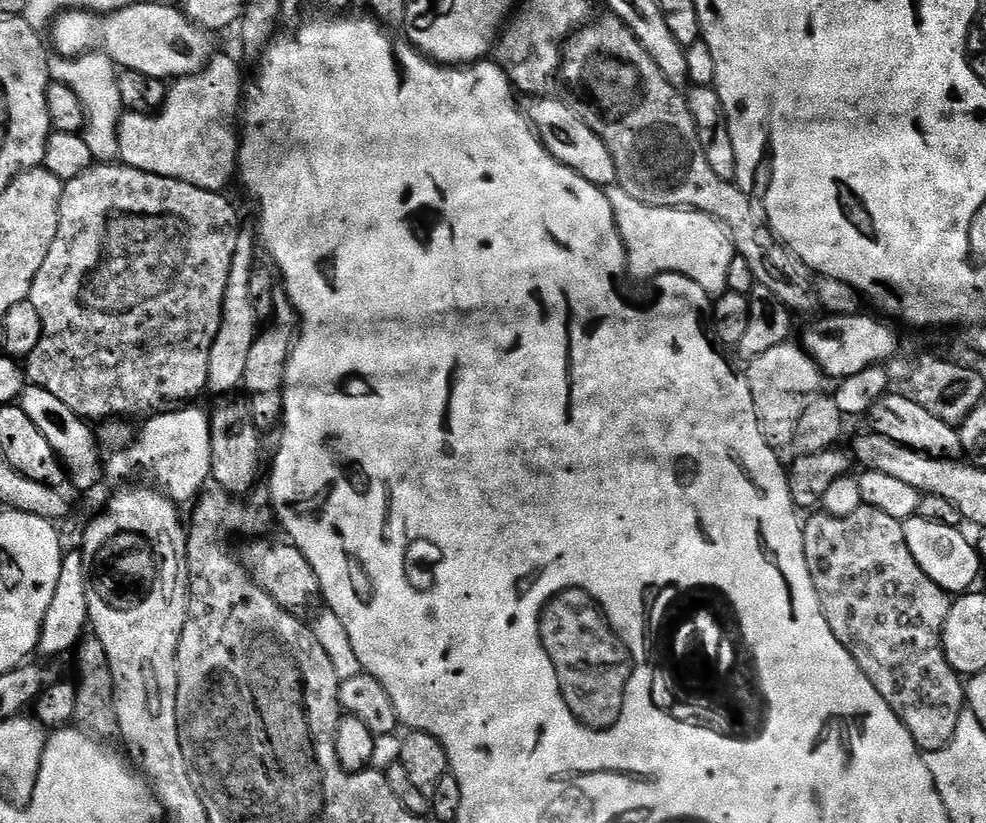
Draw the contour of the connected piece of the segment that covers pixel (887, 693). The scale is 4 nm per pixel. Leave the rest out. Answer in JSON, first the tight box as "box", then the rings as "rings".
{"box":[803,504,966,754],"rings":[[[861,504],[854,514],[832,516],[820,510],[803,521],[804,553],[810,578],[814,578],[814,590],[818,590],[818,602],[834,638],[846,646],[846,650],[858,662],[862,674],[874,682],[874,690],[886,698],[890,710],[910,730],[914,742],[920,751],[927,754],[942,750],[950,738],[954,738],[954,729],[958,718],[966,711],[964,699],[965,681],[946,662],[942,650],[942,626],[946,614],[950,614],[953,597],[942,591],[933,580],[914,562],[910,546],[906,546],[906,534],[903,523],[882,510],[874,510],[868,504]]]}

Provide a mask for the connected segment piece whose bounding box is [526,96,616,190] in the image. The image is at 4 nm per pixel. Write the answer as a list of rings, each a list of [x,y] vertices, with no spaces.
[[[541,96],[527,101],[526,115],[529,124],[536,130],[537,136],[546,146],[546,150],[558,162],[570,166],[586,182],[597,184],[599,188],[609,189],[616,184],[616,167],[614,158],[610,158],[610,150],[606,150],[606,142],[586,126],[579,111],[571,103],[563,104],[552,96]]]

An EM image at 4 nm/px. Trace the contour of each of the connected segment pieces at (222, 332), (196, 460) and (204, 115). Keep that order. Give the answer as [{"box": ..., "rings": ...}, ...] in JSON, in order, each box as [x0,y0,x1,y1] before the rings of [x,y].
[{"box":[207,231,258,396],"rings":[[[241,231],[238,242],[234,246],[234,258],[230,262],[230,278],[226,278],[222,322],[218,326],[218,335],[214,338],[214,346],[210,346],[207,391],[213,392],[216,396],[224,396],[235,388],[237,391],[243,385],[250,346],[254,346],[258,335],[258,327],[256,328],[258,317],[250,302],[250,274],[257,263],[258,240],[251,231],[248,232]]]},{"box":[106,406,212,505],"rings":[[[181,406],[171,412],[160,412],[143,421],[144,429],[140,437],[133,439],[127,446],[121,447],[106,460],[107,479],[124,482],[127,476],[136,476],[139,472],[149,472],[153,476],[155,487],[164,495],[175,500],[177,505],[195,501],[205,491],[212,475],[210,462],[210,438],[212,422],[209,413],[196,406]]]},{"box":[116,54,246,192],"rings":[[[221,54],[213,55],[208,64],[205,65],[200,72],[195,72],[189,76],[182,76],[171,81],[168,96],[164,103],[160,105],[155,114],[147,112],[130,112],[125,111],[120,118],[120,124],[116,128],[116,141],[118,142],[118,156],[123,163],[130,168],[137,168],[143,172],[150,174],[158,174],[162,178],[174,178],[178,182],[190,182],[190,186],[198,186],[202,190],[210,190],[211,192],[224,192],[227,189],[227,184],[233,183],[234,177],[238,172],[238,155],[240,153],[240,142],[238,139],[238,113],[242,108],[242,93],[246,88],[246,80],[240,77],[240,68],[236,65],[236,60],[232,56],[220,56]]]}]

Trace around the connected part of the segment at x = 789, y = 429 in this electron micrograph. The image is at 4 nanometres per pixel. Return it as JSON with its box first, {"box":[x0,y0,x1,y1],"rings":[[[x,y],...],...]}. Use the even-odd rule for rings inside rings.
{"box":[746,342,822,449],"rings":[[[789,342],[758,354],[747,365],[746,375],[750,386],[750,395],[754,397],[754,410],[758,414],[758,426],[771,448],[787,449],[794,438],[794,429],[798,427],[798,418],[806,410],[809,400],[821,391],[822,373],[799,343]]]}

